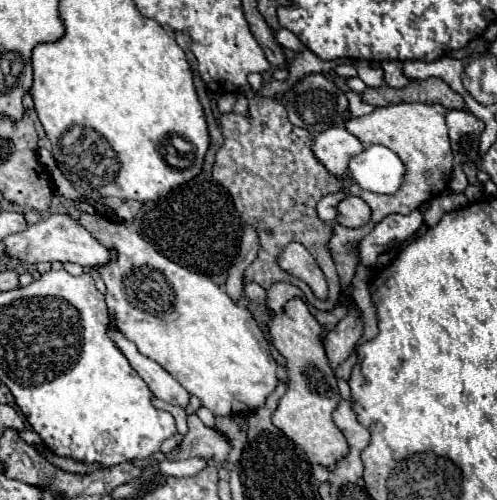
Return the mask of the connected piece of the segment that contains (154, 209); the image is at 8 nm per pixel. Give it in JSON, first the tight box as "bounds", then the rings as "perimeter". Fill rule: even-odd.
{"bounds":[134,33,242,285],"perimeter":[[[176,33],[174,39],[186,51],[186,59],[188,59],[190,69],[194,73],[194,87],[204,113],[206,113],[206,123],[208,123],[208,133],[210,133],[210,147],[208,147],[208,153],[204,157],[202,173],[198,177],[194,177],[192,181],[188,181],[186,185],[180,185],[178,189],[174,189],[168,195],[160,197],[158,201],[144,203],[140,207],[140,211],[138,211],[138,215],[134,217],[134,229],[138,231],[138,235],[142,239],[150,241],[158,249],[158,253],[168,257],[170,261],[174,261],[174,263],[178,263],[178,265],[182,265],[182,267],[186,267],[186,269],[190,269],[194,273],[202,273],[202,275],[210,277],[216,285],[224,285],[226,271],[232,265],[234,257],[238,255],[242,225],[240,225],[238,211],[234,209],[234,203],[230,199],[230,193],[212,179],[214,155],[216,155],[218,147],[224,143],[224,139],[220,129],[218,129],[216,117],[212,115],[212,107],[210,107],[210,99],[208,99],[208,88],[202,83],[202,79],[198,75],[196,57],[190,51],[192,41],[190,41],[190,37],[186,33]]]}

